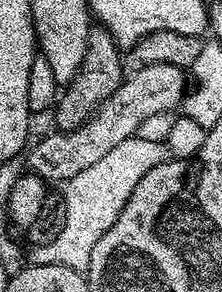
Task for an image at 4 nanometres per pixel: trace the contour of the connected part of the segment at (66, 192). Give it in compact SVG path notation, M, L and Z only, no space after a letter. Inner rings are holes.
M135 135L122 141L117 148L110 149L101 160L68 180L62 193L66 201L66 220L62 231L47 245L31 246L26 253L27 264L60 264L81 273L87 272L94 245L114 225L134 186L150 169L165 162L167 157L165 142L149 141L141 135Z

